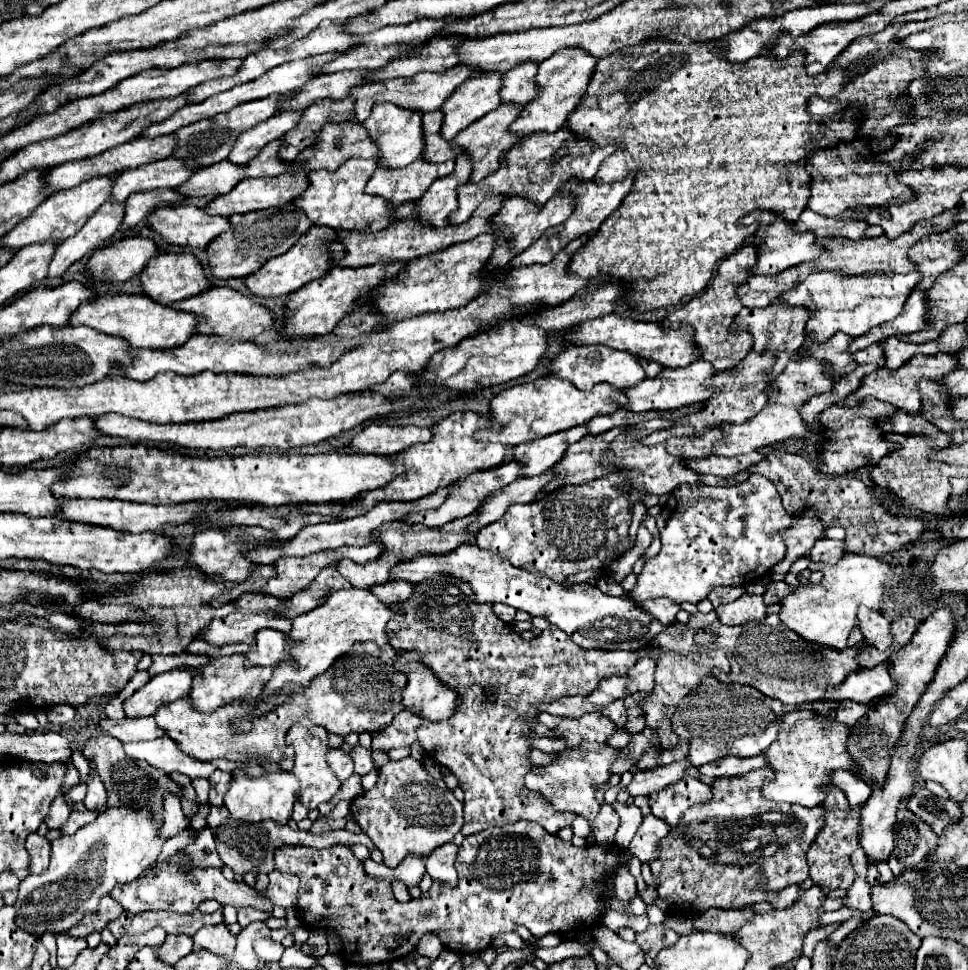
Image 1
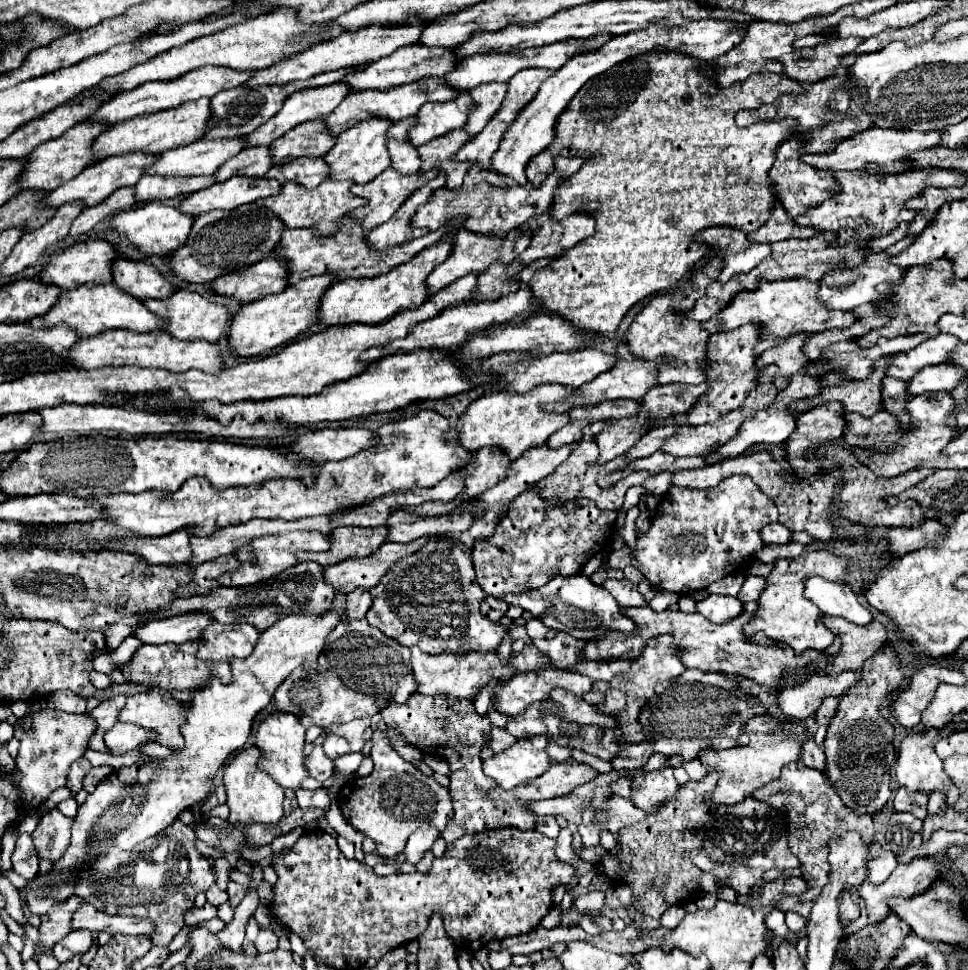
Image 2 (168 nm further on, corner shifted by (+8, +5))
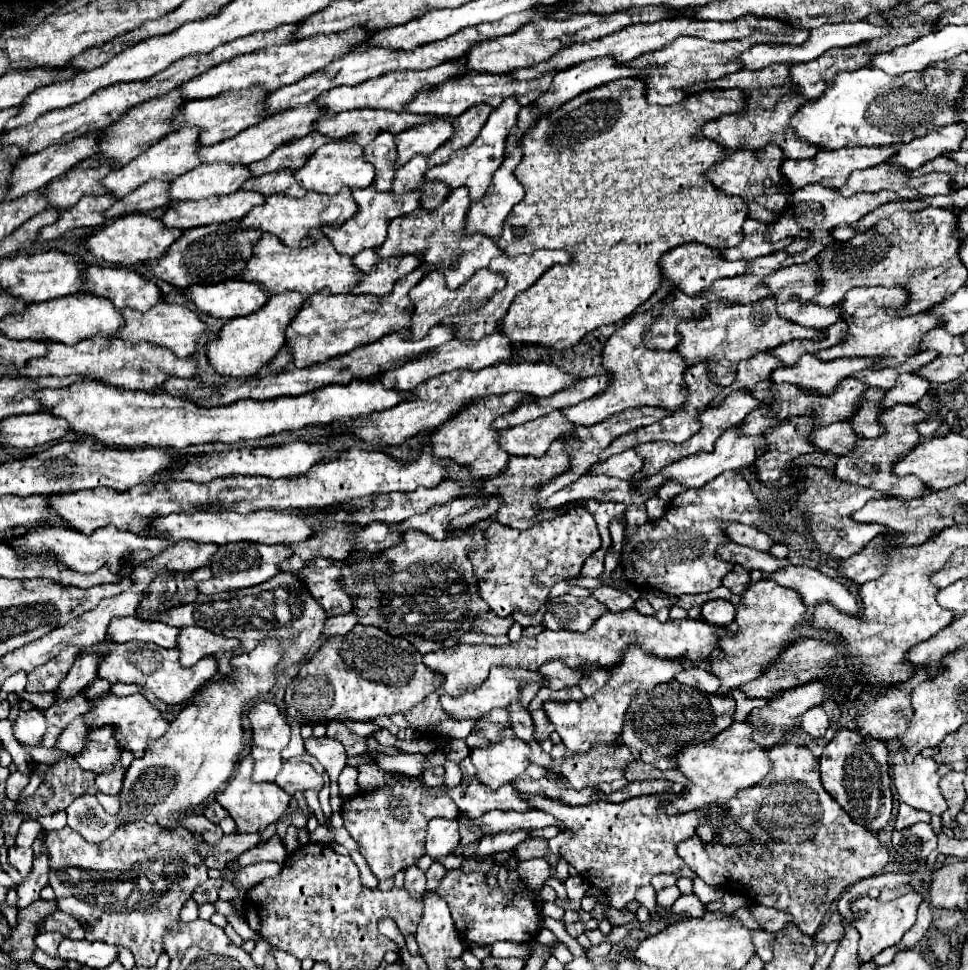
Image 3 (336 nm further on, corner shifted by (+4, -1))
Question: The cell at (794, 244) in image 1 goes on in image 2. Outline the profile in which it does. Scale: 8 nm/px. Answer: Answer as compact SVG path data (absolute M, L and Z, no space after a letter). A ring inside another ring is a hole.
M712 227L696 233L696 243L708 243L710 251L724 255L724 267L720 271L720 283L726 283L736 273L750 273L770 255L770 245L750 243L746 235L734 227Z

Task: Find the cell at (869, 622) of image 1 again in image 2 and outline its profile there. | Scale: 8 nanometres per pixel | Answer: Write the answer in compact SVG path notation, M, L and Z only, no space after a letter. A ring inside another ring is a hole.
M814 577L814 579L808 579L804 585L806 585L804 597L816 603L816 607L820 607L824 615L844 617L856 625L868 625L872 621L868 607L858 603L856 595L846 583Z

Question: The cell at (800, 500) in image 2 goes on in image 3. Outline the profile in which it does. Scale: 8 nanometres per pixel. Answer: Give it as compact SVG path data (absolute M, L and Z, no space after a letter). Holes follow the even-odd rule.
M668 481L668 483L658 491L658 497L660 497L662 501L666 501L666 503L668 503L668 499L672 499L672 497L676 497L676 495L684 493L684 491L686 491L686 487L684 487L684 485L680 485L678 481Z

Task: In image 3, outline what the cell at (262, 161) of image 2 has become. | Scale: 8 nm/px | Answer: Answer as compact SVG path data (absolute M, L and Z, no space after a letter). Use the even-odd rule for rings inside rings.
M310 133L308 137L298 137L298 139L286 141L284 145L276 147L276 151L270 153L266 159L248 165L248 169L254 177L264 175L264 173L272 173L272 171L280 171L286 167L300 169L300 165L304 165L308 161L308 157L318 147L322 147L326 141L330 141L330 137L324 137L320 133Z

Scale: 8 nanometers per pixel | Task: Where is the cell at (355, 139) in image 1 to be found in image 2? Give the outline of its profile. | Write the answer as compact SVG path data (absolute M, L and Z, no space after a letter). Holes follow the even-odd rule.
M304 157L302 161L288 161L282 165L274 165L264 177L284 181L296 181L306 189L318 187L328 177L328 165L322 157Z

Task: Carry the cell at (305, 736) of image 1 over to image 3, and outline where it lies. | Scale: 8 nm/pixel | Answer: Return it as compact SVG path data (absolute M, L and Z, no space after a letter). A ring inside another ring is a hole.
M258 703L250 711L252 757L256 759L252 781L274 783L282 769L282 749L290 741L290 725L272 703Z

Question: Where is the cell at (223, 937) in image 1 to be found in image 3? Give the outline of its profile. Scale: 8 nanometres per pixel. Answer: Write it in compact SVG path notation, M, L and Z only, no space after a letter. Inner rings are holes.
M186 901L182 911L180 911L180 919L184 922L190 922L198 918L198 903L196 901Z

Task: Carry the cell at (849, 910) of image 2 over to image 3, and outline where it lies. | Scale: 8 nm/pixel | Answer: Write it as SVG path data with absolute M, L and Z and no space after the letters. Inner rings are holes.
M834 911L822 931L816 933L816 939L822 943L830 943L830 941L840 941L842 935L844 935L844 921L842 921L842 915Z

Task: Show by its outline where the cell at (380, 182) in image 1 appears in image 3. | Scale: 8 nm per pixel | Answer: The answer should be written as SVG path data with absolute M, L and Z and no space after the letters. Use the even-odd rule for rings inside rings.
M370 185L368 189L354 189L352 191L352 197L358 205L358 213L356 217L344 221L340 227L324 227L324 235L330 237L330 241L334 243L336 251L338 253L346 253L350 257L354 257L356 253L360 253L362 249L370 249L370 247L380 247L384 243L384 237L386 237L386 231L388 231L388 225L392 219L396 217L402 217L402 215L408 215L412 213L414 209L420 207L420 203L416 203L416 197L420 197L420 191L414 191L410 195L394 195L394 193L382 193L382 191L376 191L374 185Z

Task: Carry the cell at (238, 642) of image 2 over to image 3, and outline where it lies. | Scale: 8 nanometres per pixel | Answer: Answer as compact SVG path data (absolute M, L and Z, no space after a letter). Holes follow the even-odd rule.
M182 627L180 631L180 663L192 667L202 657L214 655L218 651L236 651L240 649L238 639L226 639L222 635L210 633L200 627Z

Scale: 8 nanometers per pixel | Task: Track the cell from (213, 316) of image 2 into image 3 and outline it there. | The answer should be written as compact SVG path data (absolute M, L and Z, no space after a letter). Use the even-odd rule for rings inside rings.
M158 301L154 307L150 307L146 313L136 311L136 309L122 309L120 311L124 315L126 325L120 329L120 333L116 333L116 337L138 343L138 341L148 341L148 343L156 343L160 347L170 349L176 357L190 357L192 353L198 351L198 341L202 335L208 335L208 325L198 317L196 311L192 311L186 305L178 305L178 303L166 303L166 301Z

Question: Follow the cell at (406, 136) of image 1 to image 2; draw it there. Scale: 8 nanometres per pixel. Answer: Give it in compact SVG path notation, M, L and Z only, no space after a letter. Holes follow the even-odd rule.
M364 119L358 125L342 131L338 143L324 155L328 163L330 179L352 179L354 183L368 183L384 169L390 167L390 157L386 151L386 131L392 123L382 119Z

